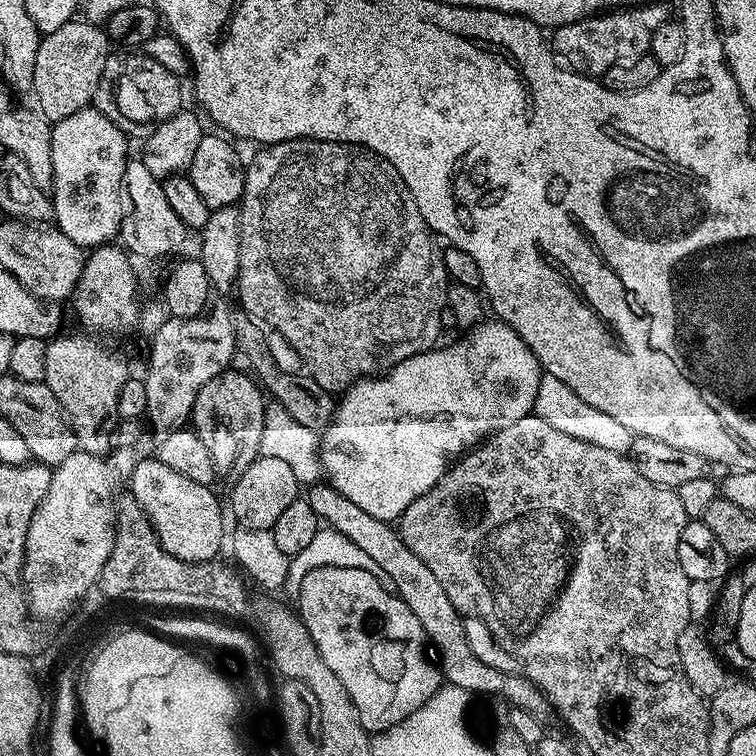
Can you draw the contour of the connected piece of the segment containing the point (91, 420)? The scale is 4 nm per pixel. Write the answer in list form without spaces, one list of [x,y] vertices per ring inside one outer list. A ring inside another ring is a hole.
[[[84,332],[57,335],[46,343],[44,384],[54,390],[69,426],[74,430],[79,451],[90,456],[111,453],[118,417],[118,394],[130,379],[128,364],[112,348],[99,344]]]

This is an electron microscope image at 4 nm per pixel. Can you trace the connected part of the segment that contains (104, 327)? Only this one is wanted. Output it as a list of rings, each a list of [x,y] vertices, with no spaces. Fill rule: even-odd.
[[[101,246],[87,253],[80,280],[70,297],[72,312],[80,319],[81,326],[88,332],[105,332],[108,336],[115,332],[130,331],[136,324],[136,315],[140,312],[140,300],[136,297],[136,272],[131,264],[133,261],[123,247],[112,247],[116,246]]]

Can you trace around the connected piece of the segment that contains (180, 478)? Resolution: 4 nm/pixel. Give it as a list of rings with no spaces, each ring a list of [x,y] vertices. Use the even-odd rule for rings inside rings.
[[[155,458],[138,462],[130,481],[130,494],[152,523],[158,542],[174,558],[191,564],[217,559],[221,555],[220,543],[226,540],[220,500],[212,490],[207,484],[190,482],[190,478],[162,466]]]

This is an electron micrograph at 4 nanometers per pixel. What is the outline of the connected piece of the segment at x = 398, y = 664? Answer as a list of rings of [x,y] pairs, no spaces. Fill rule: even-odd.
[[[322,566],[318,570],[310,570],[306,578],[302,578],[298,603],[300,620],[306,626],[322,662],[326,662],[326,666],[338,674],[338,682],[346,686],[360,721],[370,734],[395,728],[410,718],[410,714],[417,712],[442,687],[442,673],[426,651],[422,622],[414,618],[410,606],[406,606],[400,596],[389,591],[376,572],[346,566]]]

